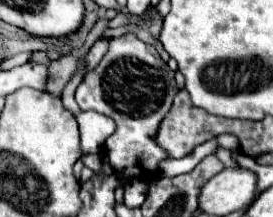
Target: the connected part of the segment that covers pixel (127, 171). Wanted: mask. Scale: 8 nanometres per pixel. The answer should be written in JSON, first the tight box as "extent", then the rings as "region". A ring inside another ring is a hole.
{"extent":[75,35,177,181],"region":[[[121,35],[109,41],[109,51],[101,63],[85,75],[75,91],[75,101],[81,111],[97,111],[117,123],[115,133],[105,141],[105,153],[111,167],[127,179],[155,181],[159,177],[159,163],[169,159],[157,147],[153,135],[167,115],[177,93],[175,75],[163,63],[153,45],[139,41],[135,35]]]}

